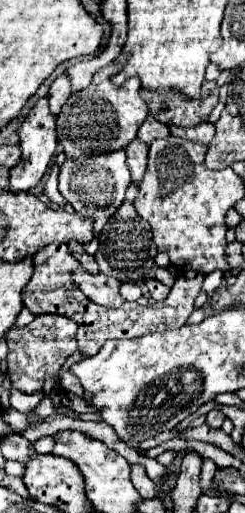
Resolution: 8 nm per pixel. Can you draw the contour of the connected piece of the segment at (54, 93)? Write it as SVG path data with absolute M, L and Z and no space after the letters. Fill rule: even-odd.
M65 74L57 76L57 78L53 80L53 84L51 84L51 88L49 88L49 94L47 94L49 110L51 110L51 114L53 114L53 116L57 116L57 114L59 114L61 106L67 102L69 94L71 94L71 86L69 86L67 76L65 76Z

